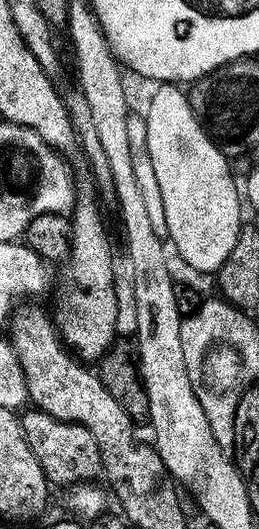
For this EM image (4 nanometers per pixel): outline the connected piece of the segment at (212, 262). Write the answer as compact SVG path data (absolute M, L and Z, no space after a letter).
M160 83L153 89L156 90L153 91L152 98L148 101L148 114L142 117L144 126L142 145L154 167L154 175L158 175L167 240L173 250L176 248L180 252L181 259L190 268L197 269L200 273L215 274L222 267L222 263L226 263L230 251L234 251L234 243L238 243L242 232L242 224L240 225L241 190L240 193L236 190L236 181L228 174L229 158L225 157L208 130L194 115L188 102L187 92L176 83Z

